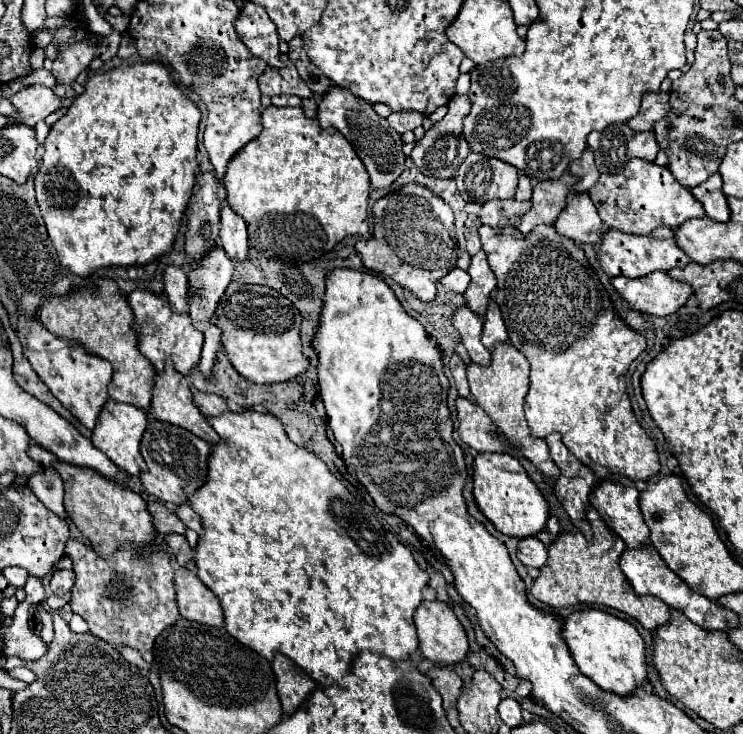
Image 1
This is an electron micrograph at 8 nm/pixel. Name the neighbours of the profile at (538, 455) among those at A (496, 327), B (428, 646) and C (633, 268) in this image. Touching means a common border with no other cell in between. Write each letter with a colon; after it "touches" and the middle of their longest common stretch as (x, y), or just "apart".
A: touches (499, 343)
B: apart
C: apart

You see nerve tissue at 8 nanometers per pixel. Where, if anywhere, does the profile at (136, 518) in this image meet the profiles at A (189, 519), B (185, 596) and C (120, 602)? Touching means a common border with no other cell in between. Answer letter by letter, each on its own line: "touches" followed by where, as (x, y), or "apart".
A: apart
B: apart
C: touches (119, 546)

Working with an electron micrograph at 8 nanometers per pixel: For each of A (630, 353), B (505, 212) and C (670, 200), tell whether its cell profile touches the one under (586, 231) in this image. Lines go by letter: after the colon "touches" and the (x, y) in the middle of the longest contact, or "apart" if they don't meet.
A: touches (565, 236)
B: apart
C: touches (597, 209)

